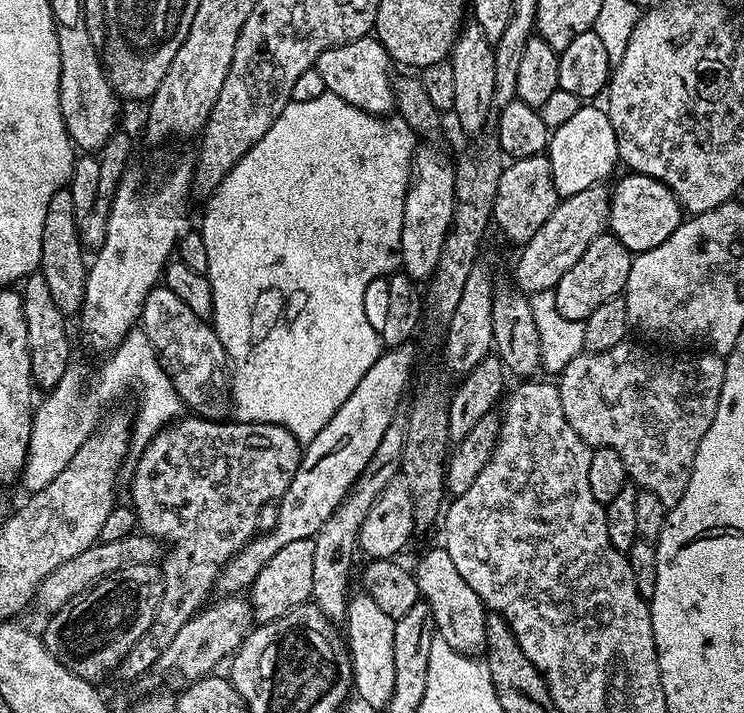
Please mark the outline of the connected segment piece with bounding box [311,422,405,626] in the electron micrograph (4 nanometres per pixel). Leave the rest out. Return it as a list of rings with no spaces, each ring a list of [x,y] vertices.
[[[400,422],[392,423],[382,434],[382,442],[378,442],[378,450],[374,450],[374,458],[366,462],[366,470],[358,474],[352,484],[352,489],[344,495],[343,502],[336,507],[322,522],[322,530],[312,537],[314,542],[314,586],[312,587],[311,603],[322,610],[324,617],[332,624],[340,626],[348,618],[348,582],[352,574],[352,559],[358,556],[358,541],[360,527],[366,522],[366,514],[370,514],[370,506],[390,486],[390,482],[400,476],[400,459],[403,452],[405,425]]]

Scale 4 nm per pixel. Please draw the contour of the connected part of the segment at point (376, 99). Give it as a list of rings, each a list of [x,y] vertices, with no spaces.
[[[369,34],[354,42],[322,50],[314,66],[322,77],[322,82],[326,82],[328,91],[342,98],[342,102],[350,102],[350,106],[358,106],[358,110],[369,112],[372,116],[383,117],[393,111],[396,102],[394,71],[392,72],[394,61],[375,35]]]

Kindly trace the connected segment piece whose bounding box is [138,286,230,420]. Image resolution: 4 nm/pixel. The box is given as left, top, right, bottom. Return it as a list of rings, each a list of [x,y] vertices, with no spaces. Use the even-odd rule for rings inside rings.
[[[157,286],[150,290],[150,294],[146,294],[138,324],[156,352],[163,375],[170,378],[174,390],[179,394],[181,405],[201,418],[220,420],[223,412],[230,408],[230,361],[225,356],[222,342],[211,323],[198,318],[198,314],[194,314],[194,310],[190,310],[190,306],[182,302],[182,298],[176,297],[174,290]]]

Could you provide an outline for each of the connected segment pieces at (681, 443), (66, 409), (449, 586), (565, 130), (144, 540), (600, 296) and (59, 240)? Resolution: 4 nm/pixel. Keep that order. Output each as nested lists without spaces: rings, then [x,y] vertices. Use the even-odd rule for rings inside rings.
[[[631,342],[610,346],[610,350],[602,350],[601,352],[585,350],[580,355],[575,356],[558,373],[562,414],[566,414],[566,422],[570,422],[570,426],[574,426],[574,434],[578,434],[578,438],[585,440],[589,448],[593,450],[597,448],[614,450],[618,454],[618,458],[622,458],[622,462],[626,466],[629,481],[635,484],[637,489],[645,488],[650,490],[670,509],[682,498],[682,494],[690,482],[690,474],[694,466],[694,454],[698,454],[698,446],[702,442],[702,438],[706,438],[706,430],[710,430],[710,422],[714,422],[714,414],[718,410],[718,398],[722,394],[724,361],[725,357],[717,356],[711,350],[704,350],[701,356],[671,356],[668,352],[655,352],[652,348],[643,348],[642,345],[631,344]]]
[[[71,382],[56,385],[47,393],[48,400],[44,400],[35,405],[32,414],[32,433],[30,434],[30,446],[28,447],[28,458],[24,462],[22,481],[28,487],[29,493],[42,490],[62,470],[66,470],[66,462],[74,458],[74,454],[86,442],[86,438],[91,434],[93,428],[98,423],[98,415],[87,404],[80,400],[76,404],[76,388]]]
[[[442,546],[432,548],[414,567],[414,575],[418,582],[423,603],[430,606],[432,611],[432,623],[435,631],[458,654],[463,656],[479,657],[486,649],[486,618],[489,616],[489,609],[470,590],[470,585],[458,569],[450,554]]]
[[[584,104],[565,124],[551,131],[546,149],[557,195],[564,199],[599,185],[619,163],[617,138],[607,111]]]
[[[133,534],[126,538],[118,538],[118,542],[97,542],[91,544],[82,554],[70,558],[70,562],[62,562],[58,570],[54,570],[38,586],[34,597],[35,607],[40,607],[44,614],[51,614],[62,610],[72,603],[77,596],[87,592],[89,588],[103,580],[105,576],[112,575],[118,570],[130,569],[130,566],[146,566],[156,564],[162,556],[161,541],[152,536]]]
[[[605,234],[594,238],[594,242],[586,246],[586,254],[582,254],[582,258],[578,258],[578,262],[574,262],[574,266],[570,266],[570,270],[566,270],[556,283],[556,305],[562,318],[583,322],[587,316],[594,314],[594,310],[598,310],[598,306],[602,306],[602,302],[606,302],[606,298],[621,295],[630,278],[633,259],[633,253],[622,246],[616,236]]]
[[[67,187],[59,188],[54,198],[50,198],[50,206],[46,206],[46,222],[42,222],[42,254],[38,271],[46,278],[46,286],[50,286],[50,295],[53,296],[58,310],[62,310],[66,318],[75,317],[86,294],[88,264],[85,249],[81,245],[80,224],[74,210],[74,198],[70,198]]]

